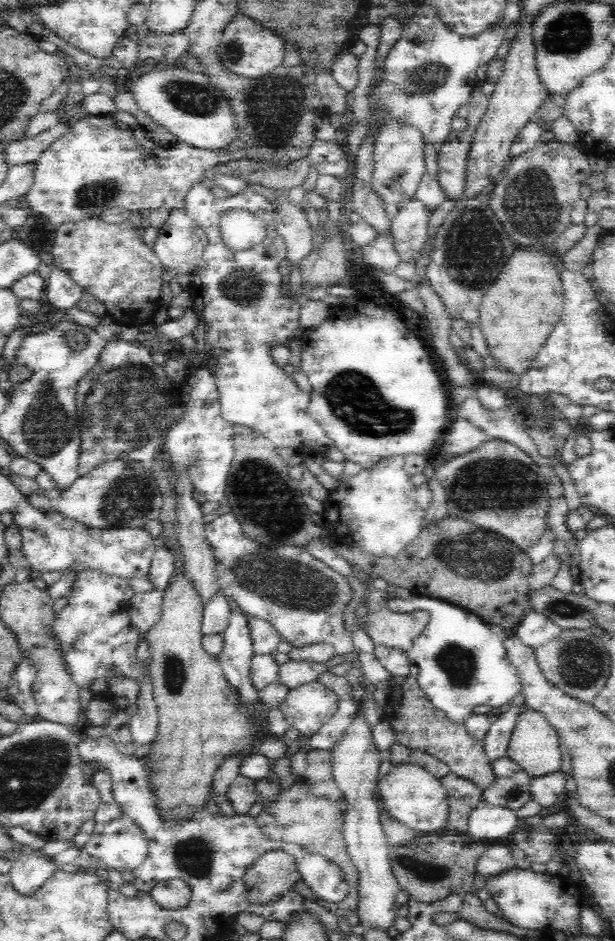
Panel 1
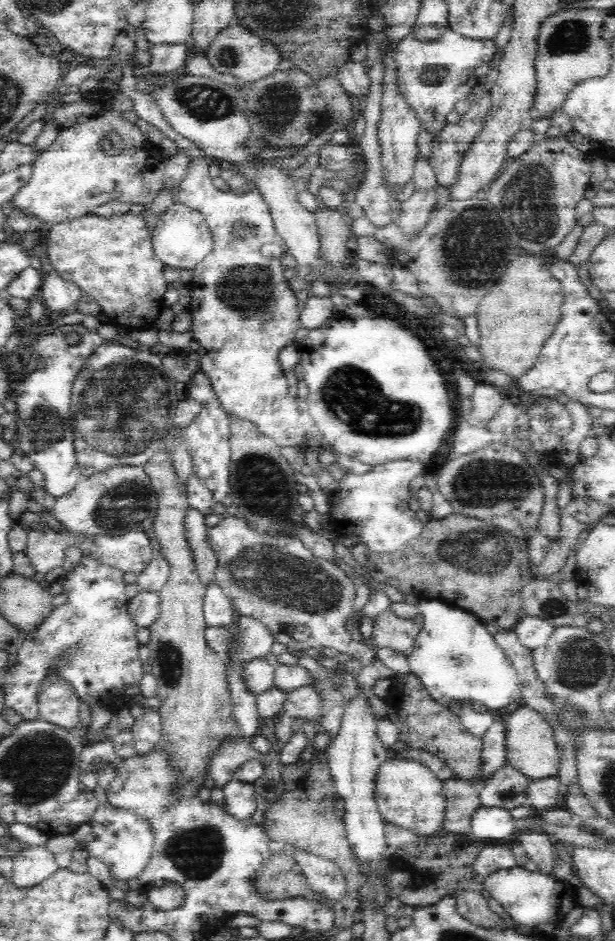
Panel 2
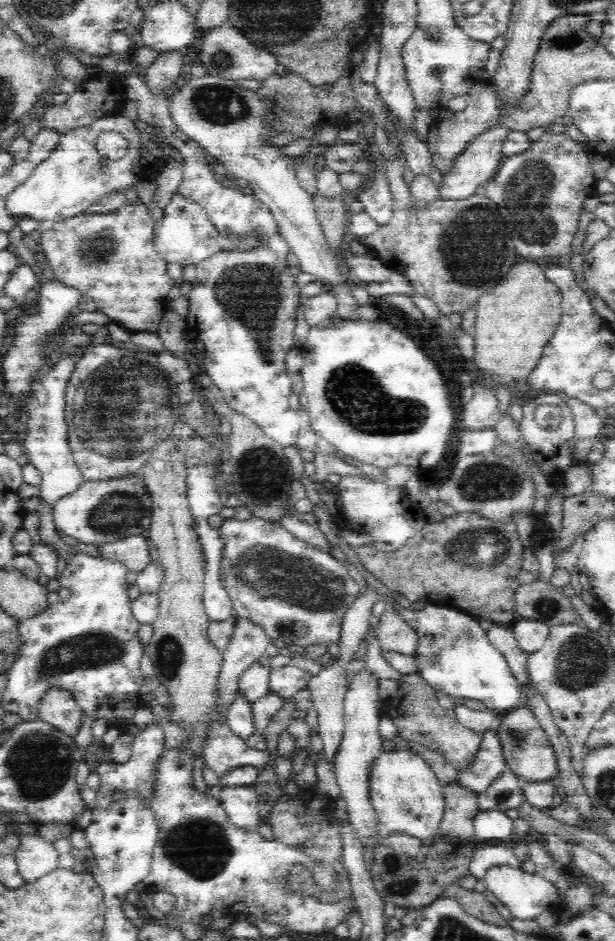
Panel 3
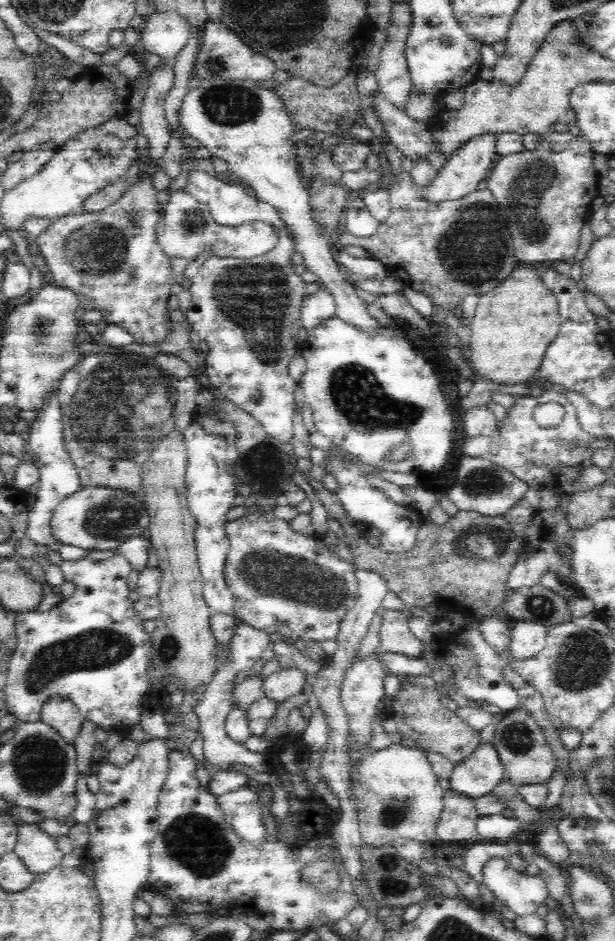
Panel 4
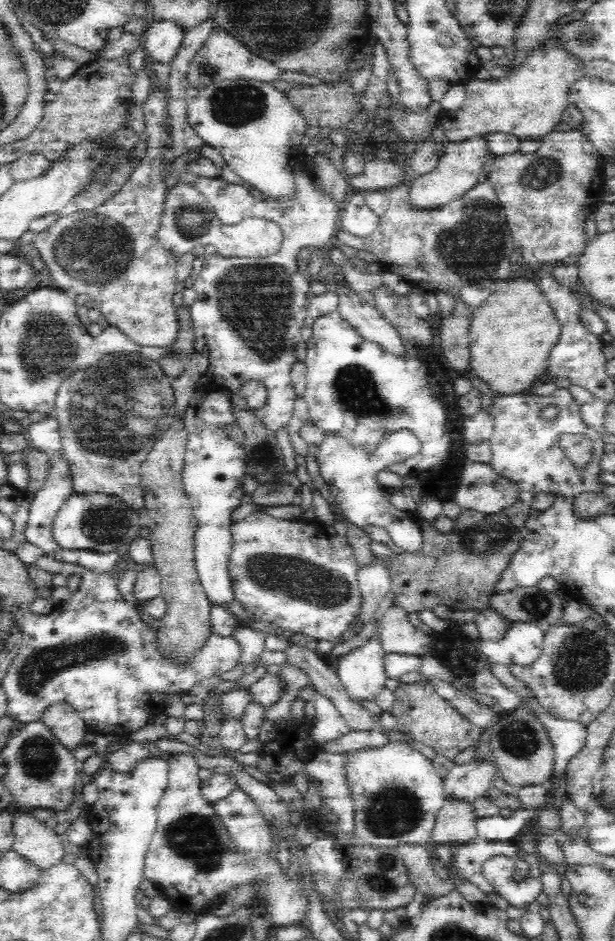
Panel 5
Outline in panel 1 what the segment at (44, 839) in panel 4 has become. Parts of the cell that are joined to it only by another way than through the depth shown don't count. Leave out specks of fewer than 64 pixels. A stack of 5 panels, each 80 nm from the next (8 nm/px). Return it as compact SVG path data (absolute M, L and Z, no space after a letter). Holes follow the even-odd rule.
M21 852L12 860L8 874L12 887L19 895L32 896L56 872L48 857L36 853Z

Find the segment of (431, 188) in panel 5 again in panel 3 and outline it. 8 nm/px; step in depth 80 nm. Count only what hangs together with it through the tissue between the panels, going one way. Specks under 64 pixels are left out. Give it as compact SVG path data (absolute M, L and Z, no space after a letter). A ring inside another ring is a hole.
M496 122L472 140L465 151L456 159L449 175L443 178L442 187L439 188L440 198L466 200L474 196L480 186L486 186L497 174L498 167L501 166L502 160L506 157L503 153L503 146L506 138L509 137L510 131L512 131L510 128Z

